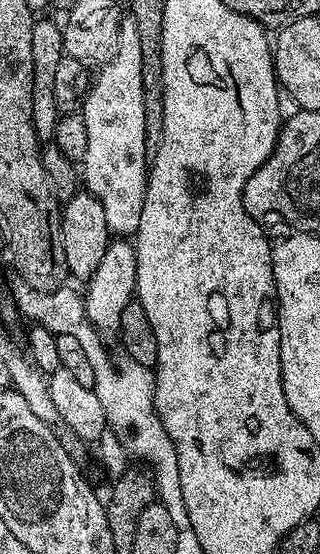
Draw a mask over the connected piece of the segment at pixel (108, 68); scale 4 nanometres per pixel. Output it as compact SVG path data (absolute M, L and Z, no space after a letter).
M131 18L121 19L115 43L114 58L103 64L97 71L100 73L95 73L88 97L84 100L82 115L86 126L86 154L82 161L82 184L90 195L98 198L102 210L106 210L109 233L128 238L136 233L142 218L150 167L150 153L146 146L146 106L142 102L142 49L138 43L138 29Z

